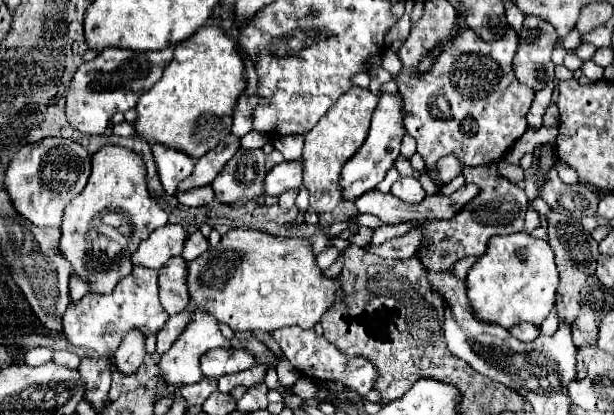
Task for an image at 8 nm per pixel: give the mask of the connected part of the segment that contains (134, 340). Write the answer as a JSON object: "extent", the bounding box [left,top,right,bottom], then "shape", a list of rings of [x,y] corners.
{"extent":[115,330,145,374],"shape":[[[131,330],[115,352],[115,364],[121,374],[133,374],[145,358],[145,336]]]}

